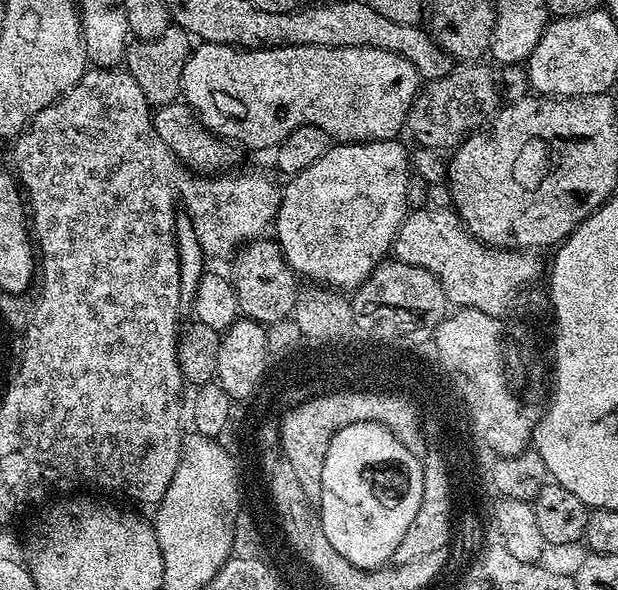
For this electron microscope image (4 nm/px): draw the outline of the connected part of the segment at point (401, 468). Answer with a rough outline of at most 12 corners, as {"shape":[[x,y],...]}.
{"shape":[[383,422],[337,432],[322,532],[387,567],[422,504],[423,470]]}

